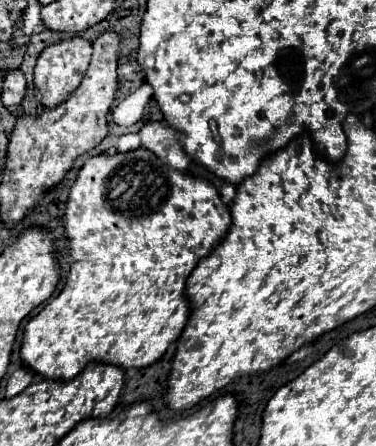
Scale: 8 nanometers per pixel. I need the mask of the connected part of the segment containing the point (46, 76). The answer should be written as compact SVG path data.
M81 37L45 47L45 51L41 53L35 65L35 91L39 91L41 95L41 105L53 109L65 103L67 97L81 85L89 63L91 63L91 43Z

